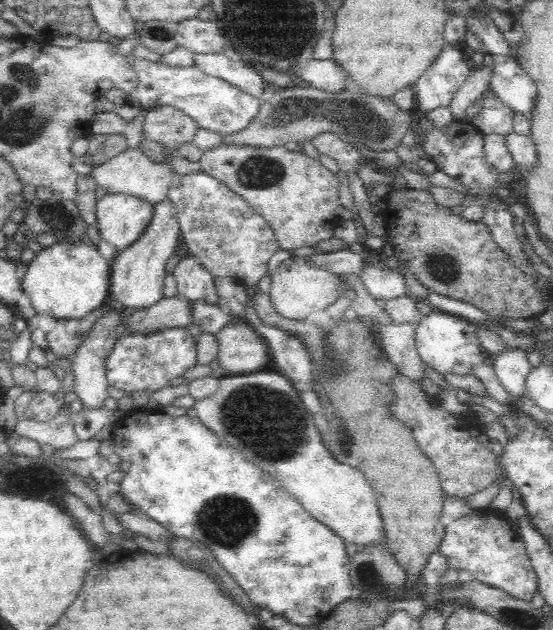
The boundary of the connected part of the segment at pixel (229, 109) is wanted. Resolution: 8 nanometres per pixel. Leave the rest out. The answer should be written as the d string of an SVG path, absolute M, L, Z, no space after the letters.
M125 56L135 67L137 88L127 96L127 103L145 109L157 106L173 106L192 118L198 128L227 136L247 128L257 116L261 99L237 89L225 80L205 74L197 65L188 67L167 66L160 61L149 61Z

